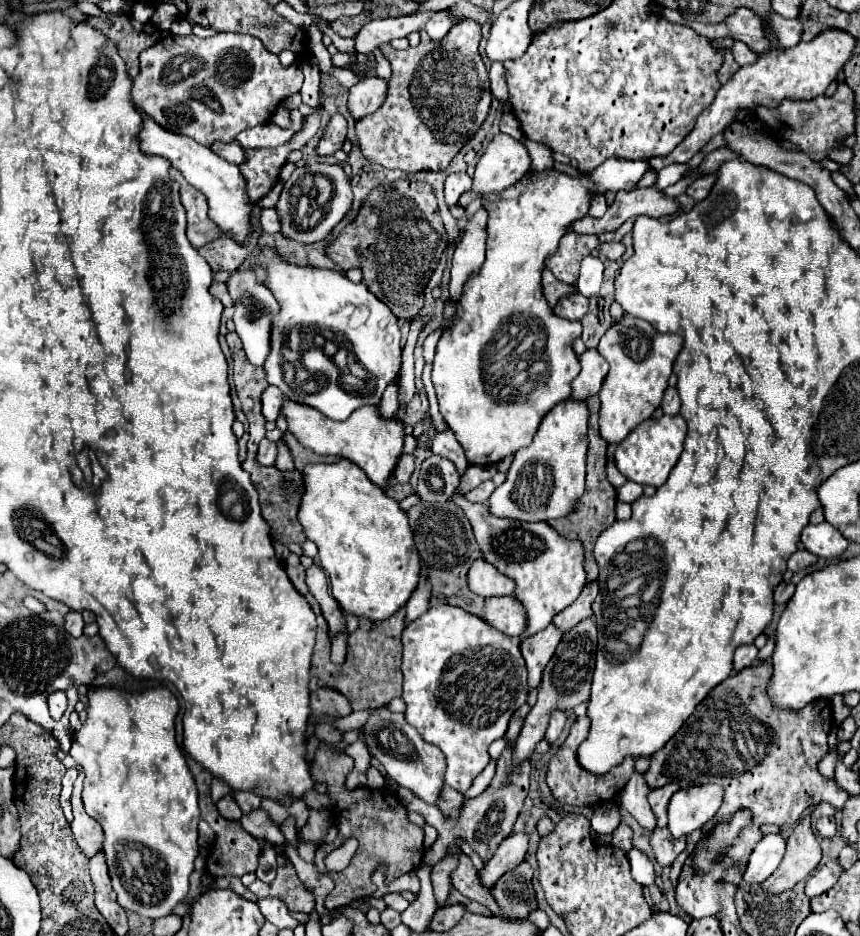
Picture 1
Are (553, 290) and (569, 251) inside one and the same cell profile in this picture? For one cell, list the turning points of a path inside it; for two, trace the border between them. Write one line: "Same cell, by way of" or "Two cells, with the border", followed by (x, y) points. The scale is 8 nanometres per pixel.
Two cells, with the border (546, 269), (552, 272), (552, 274), (554, 274), (554, 276), (558, 280), (560, 280), (560, 282), (570, 285), (571, 287), (575, 287)

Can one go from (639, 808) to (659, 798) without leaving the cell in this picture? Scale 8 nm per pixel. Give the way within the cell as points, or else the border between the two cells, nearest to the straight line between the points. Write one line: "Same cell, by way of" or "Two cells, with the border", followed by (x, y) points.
Two cells, with the border (651, 790), (651, 792), (648, 794), (648, 802), (650, 803), (652, 812), (654, 813), (657, 827)

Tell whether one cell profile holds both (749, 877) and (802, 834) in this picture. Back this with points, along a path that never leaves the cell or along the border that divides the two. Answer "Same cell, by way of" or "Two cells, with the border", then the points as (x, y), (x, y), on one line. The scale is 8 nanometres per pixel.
Two cells, with the border (761, 884), (762, 882), (764, 882), (764, 880), (767, 880), (775, 871), (777, 871), (778, 866), (782, 863), (782, 858), (785, 856), (787, 841)

